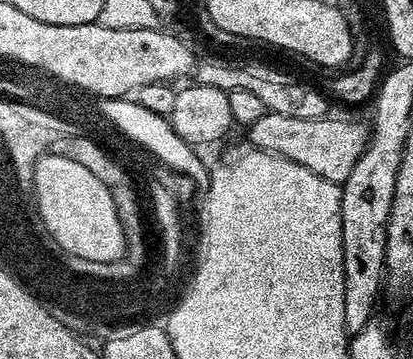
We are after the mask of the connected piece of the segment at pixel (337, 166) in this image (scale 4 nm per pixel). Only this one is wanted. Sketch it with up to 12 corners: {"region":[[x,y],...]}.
{"region":[[268,112],[247,130],[275,153],[342,186],[369,129],[328,115]]}

